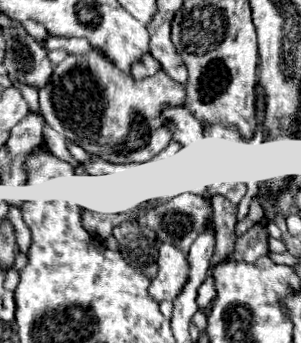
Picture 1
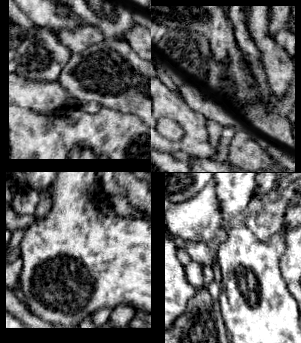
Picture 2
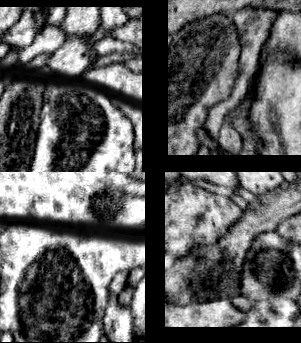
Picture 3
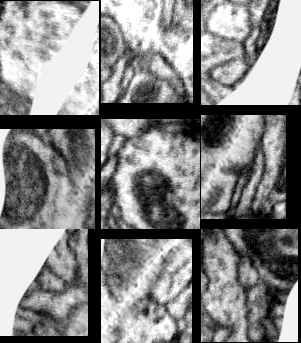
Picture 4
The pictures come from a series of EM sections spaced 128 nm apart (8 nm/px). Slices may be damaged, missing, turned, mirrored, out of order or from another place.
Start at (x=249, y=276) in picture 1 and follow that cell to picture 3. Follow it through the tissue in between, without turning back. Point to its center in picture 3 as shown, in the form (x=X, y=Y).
(x=87, y=150)

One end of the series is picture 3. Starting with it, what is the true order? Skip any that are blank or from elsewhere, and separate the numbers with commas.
3, 2, 1, 4

